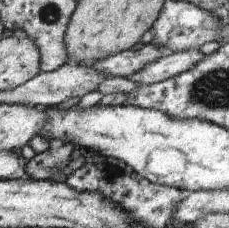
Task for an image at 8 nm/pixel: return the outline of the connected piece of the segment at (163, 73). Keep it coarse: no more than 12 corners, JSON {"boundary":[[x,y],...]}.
{"boundary":[[199,48],[173,52],[147,65],[133,81],[148,86],[193,69]]}

